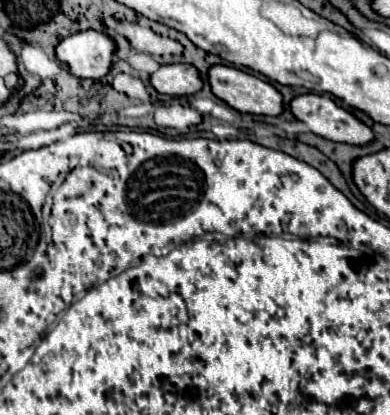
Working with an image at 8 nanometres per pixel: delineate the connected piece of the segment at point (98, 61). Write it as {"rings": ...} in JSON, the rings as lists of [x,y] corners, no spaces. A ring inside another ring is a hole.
{"rings":[[[84,31],[62,39],[56,45],[56,59],[78,79],[102,79],[110,65],[114,41],[98,31]]]}

